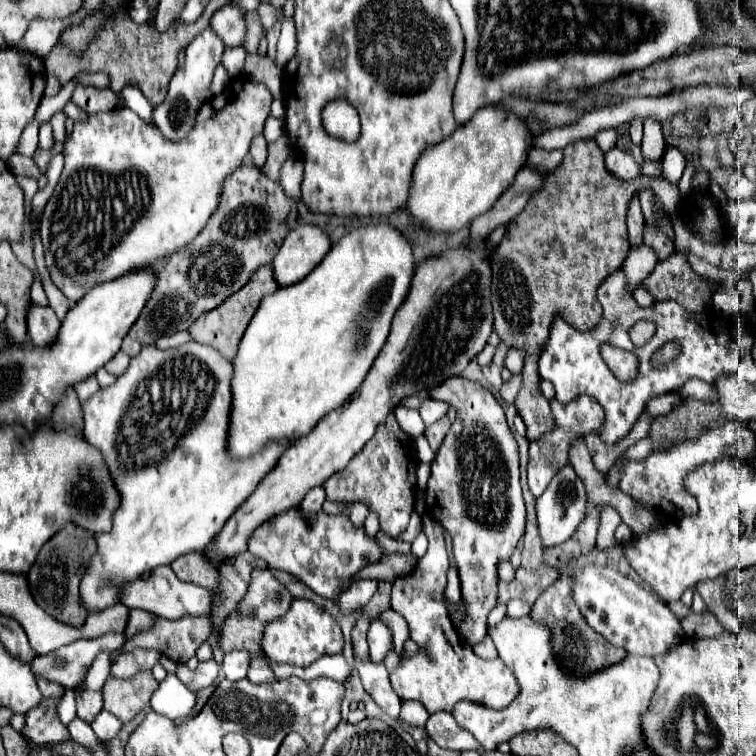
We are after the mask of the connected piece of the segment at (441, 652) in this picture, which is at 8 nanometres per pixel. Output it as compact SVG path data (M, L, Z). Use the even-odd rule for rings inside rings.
M424 514L424 534L428 536L428 552L418 560L416 568L394 580L392 586L392 610L402 614L410 624L410 638L418 644L420 652L412 658L400 662L400 666L390 674L392 688L404 700L418 700L424 704L428 714L446 710L452 712L454 706L462 700L484 704L488 708L506 708L518 694L516 678L500 658L482 660L472 648L464 646L458 640L458 634L452 626L448 610L444 606L444 591L447 584L447 572L450 568L448 550L446 550L446 530L434 522L432 516Z

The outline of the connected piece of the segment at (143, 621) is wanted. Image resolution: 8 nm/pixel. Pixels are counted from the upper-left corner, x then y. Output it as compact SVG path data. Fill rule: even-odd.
M130 610L130 618L128 618L128 626L126 626L126 640L132 638L132 634L138 634L138 632L144 632L144 630L150 630L154 626L154 622L158 620L156 614L152 612L146 612L146 610Z

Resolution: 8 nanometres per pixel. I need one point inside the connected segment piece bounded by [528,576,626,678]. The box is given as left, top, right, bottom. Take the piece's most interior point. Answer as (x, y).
(580, 650)

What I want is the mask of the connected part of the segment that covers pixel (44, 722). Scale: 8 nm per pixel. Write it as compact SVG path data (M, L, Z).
M42 698L42 702L26 714L26 728L22 730L22 734L28 736L30 742L56 744L70 738L68 728L56 714L58 702L60 698Z

